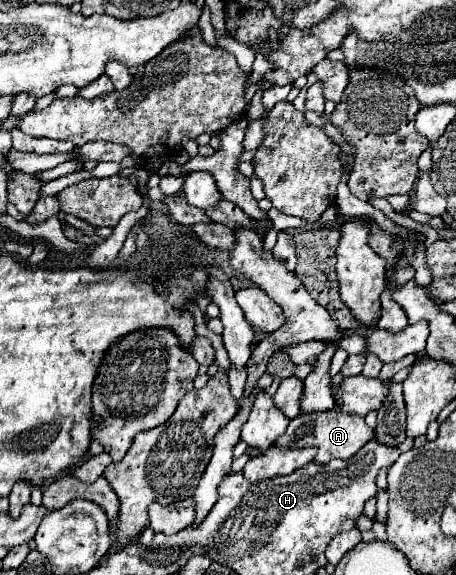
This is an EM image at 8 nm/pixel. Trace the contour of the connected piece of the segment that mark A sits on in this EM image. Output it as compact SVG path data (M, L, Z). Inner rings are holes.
M332 409L332 411L322 411L322 413L310 413L310 415L300 413L298 417L290 421L286 433L274 441L274 447L290 447L290 449L316 447L318 453L314 457L314 463L328 463L330 459L350 459L372 437L374 437L372 429L364 423L360 415L354 415L354 413L346 415Z

